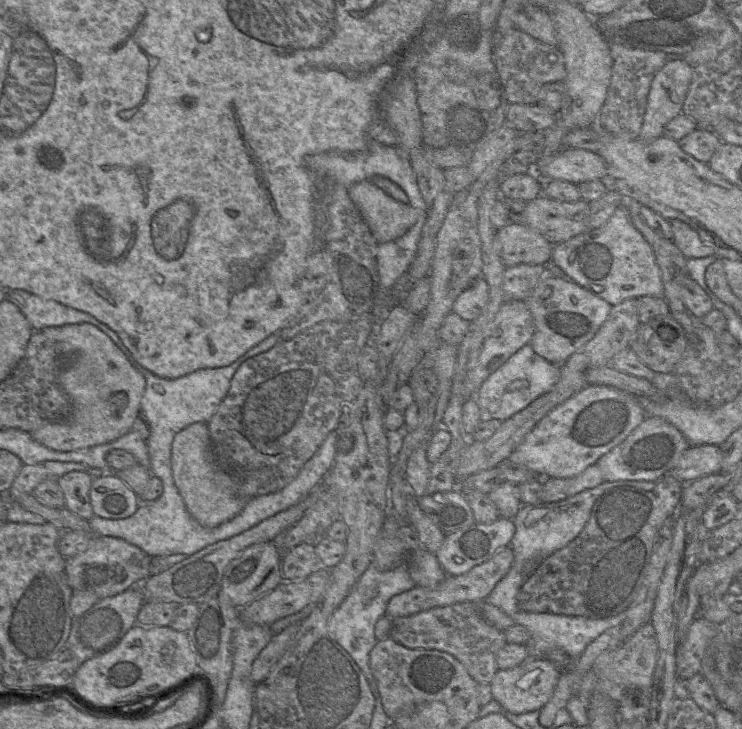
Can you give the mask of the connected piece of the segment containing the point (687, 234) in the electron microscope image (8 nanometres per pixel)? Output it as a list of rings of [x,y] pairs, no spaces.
[[[678,219],[669,221],[673,231],[672,240],[687,259],[715,255],[714,247],[704,241],[689,224]]]

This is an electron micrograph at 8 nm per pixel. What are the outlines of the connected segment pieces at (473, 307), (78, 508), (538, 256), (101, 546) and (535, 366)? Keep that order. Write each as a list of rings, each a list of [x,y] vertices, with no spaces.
[[[481,276],[456,298],[452,312],[471,322],[483,312],[488,301],[489,286]]]
[[[72,471],[58,478],[65,497],[65,508],[82,519],[94,516],[90,490],[93,478],[87,472]]]
[[[512,222],[497,231],[497,243],[506,267],[520,264],[547,265],[554,247],[539,232]]]
[[[93,535],[84,551],[66,557],[65,572],[73,590],[89,591],[103,599],[143,584],[150,576],[151,559],[142,549],[123,539]]]
[[[526,345],[513,354],[501,367],[492,373],[477,389],[475,399],[480,409],[480,420],[505,421],[525,409],[534,400],[549,392],[558,382],[560,366],[539,356]]]

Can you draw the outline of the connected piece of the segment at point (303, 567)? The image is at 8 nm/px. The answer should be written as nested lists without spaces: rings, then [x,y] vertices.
[[[301,543],[283,553],[282,578],[284,581],[301,580],[323,568],[313,543]]]

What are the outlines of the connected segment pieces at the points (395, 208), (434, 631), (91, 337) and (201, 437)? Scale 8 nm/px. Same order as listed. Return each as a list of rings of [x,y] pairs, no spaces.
[[[373,181],[351,185],[349,195],[378,243],[402,237],[422,216],[422,212],[393,199]]]
[[[460,602],[451,605],[433,607],[416,614],[392,619],[389,632],[396,642],[410,649],[440,650],[458,659],[467,669],[469,675],[478,683],[490,683],[498,670],[496,655],[507,643],[502,631],[491,625],[480,612],[480,602]]]
[[[89,323],[47,327],[40,331],[63,357],[58,383],[69,401],[69,408],[64,418],[44,423],[31,437],[56,451],[75,451],[111,442],[130,432],[140,413],[145,379],[117,345]]]
[[[196,422],[176,434],[172,442],[172,475],[187,510],[202,526],[212,528],[232,519],[248,501],[238,495],[235,480],[211,461],[207,423]]]

